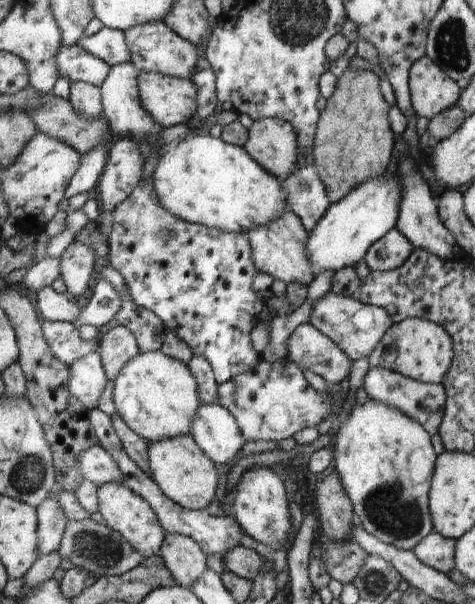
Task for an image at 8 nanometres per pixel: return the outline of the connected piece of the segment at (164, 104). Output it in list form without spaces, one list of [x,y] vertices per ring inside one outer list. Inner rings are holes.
[[[138,72],[137,86],[139,89],[139,100],[143,108],[163,128],[186,124],[197,112],[198,88],[191,79],[183,80],[161,74],[160,72]]]

